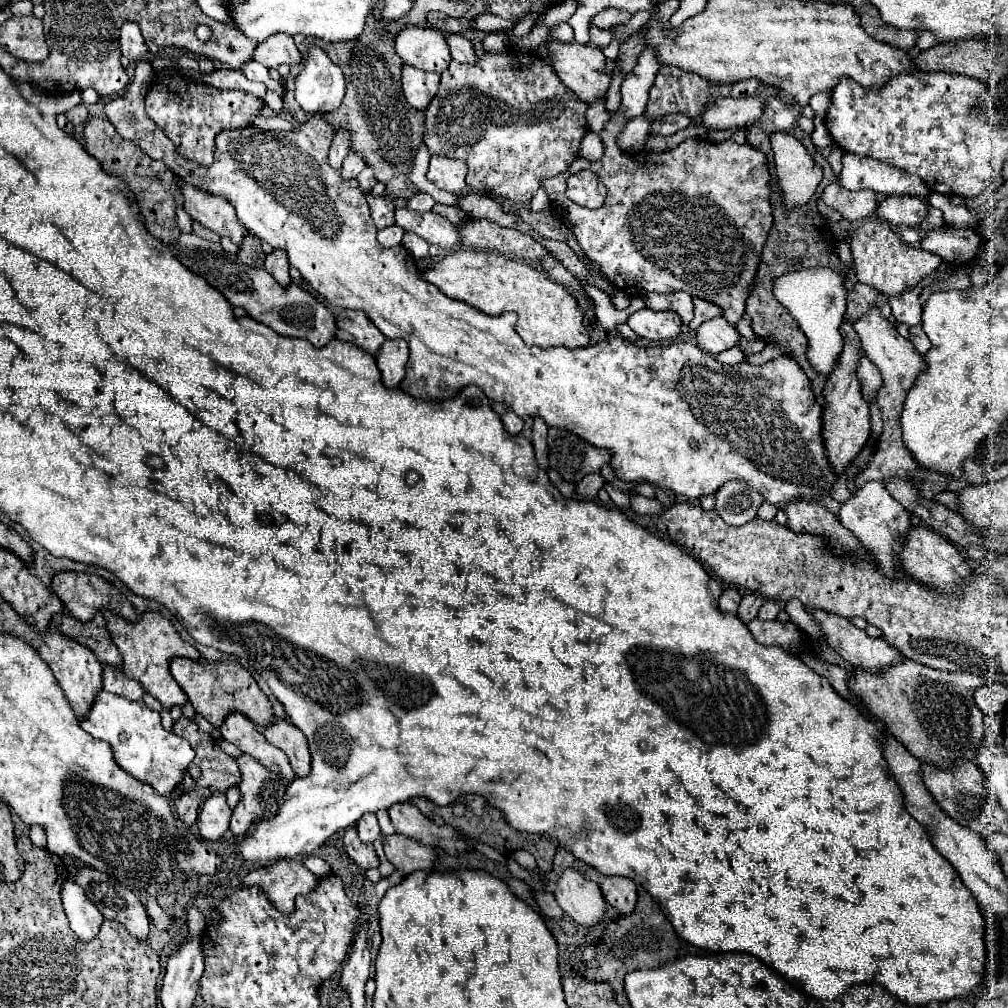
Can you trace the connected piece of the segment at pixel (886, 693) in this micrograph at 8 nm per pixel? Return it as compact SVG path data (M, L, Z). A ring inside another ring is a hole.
M904 659L902 665L878 675L856 669L848 685L868 713L884 725L890 735L898 737L916 759L940 769L954 769L958 759L976 761L980 743L984 743L982 711L976 707L972 695L988 683L988 679L974 673L938 671Z

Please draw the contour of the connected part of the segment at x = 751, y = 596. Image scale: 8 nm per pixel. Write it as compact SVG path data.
M748 593L748 595L744 595L744 599L742 599L742 603L740 603L740 609L738 609L738 617L740 617L744 623L752 621L752 619L756 617L756 613L758 613L758 609L760 609L762 603L764 603L764 597L758 595L758 593Z

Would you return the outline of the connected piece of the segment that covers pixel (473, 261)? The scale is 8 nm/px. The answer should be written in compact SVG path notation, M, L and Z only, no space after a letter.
M458 249L450 255L446 255L442 261L434 263L428 271L422 273L426 281L436 285L444 295L464 301L488 315L504 315L508 311L518 313L518 323L516 323L516 333L522 337L526 345L538 345L538 347L586 347L588 345L588 333L582 325L584 315L578 309L578 301L556 281L548 277L546 271L540 267L534 267L532 263L518 261L518 259L508 259L502 257L500 253L490 253L488 249Z

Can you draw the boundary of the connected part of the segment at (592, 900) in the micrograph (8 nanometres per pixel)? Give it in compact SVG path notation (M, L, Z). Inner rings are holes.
M566 869L556 883L554 897L562 911L576 923L592 927L604 915L604 897L594 881L588 881L578 869Z

